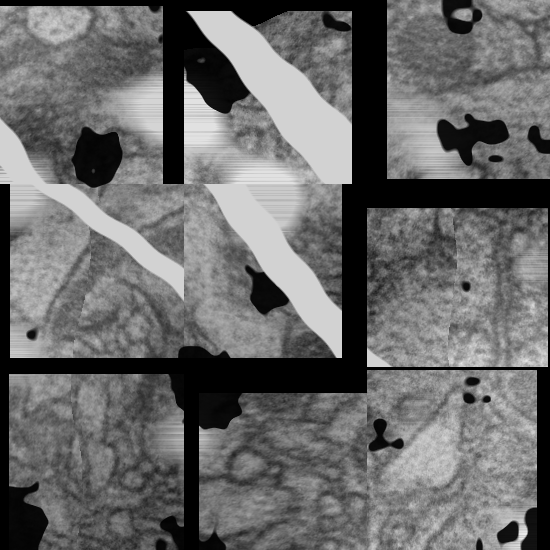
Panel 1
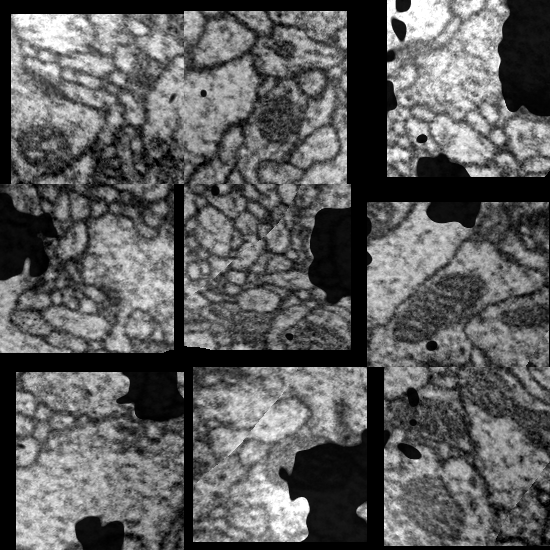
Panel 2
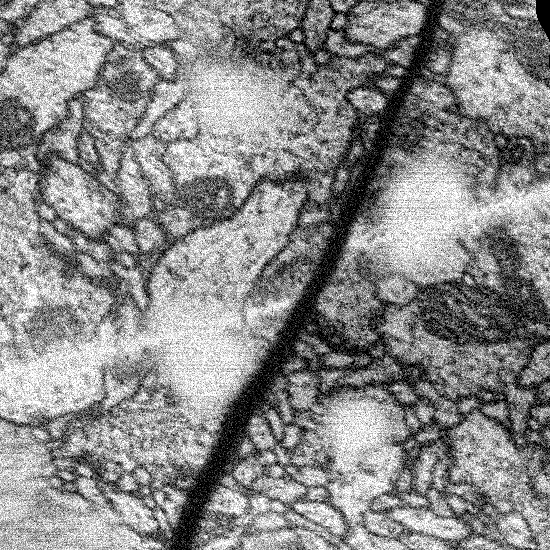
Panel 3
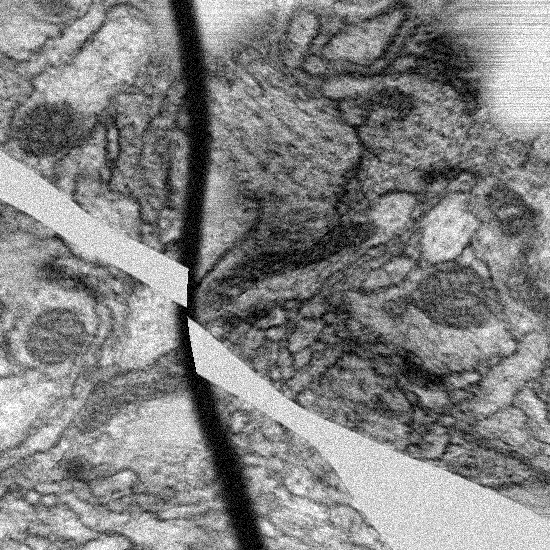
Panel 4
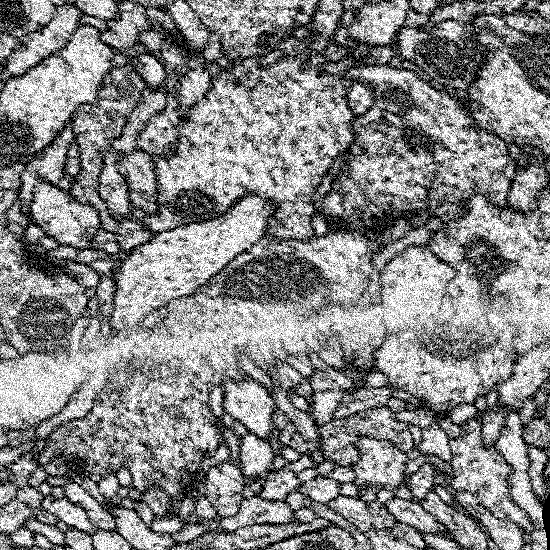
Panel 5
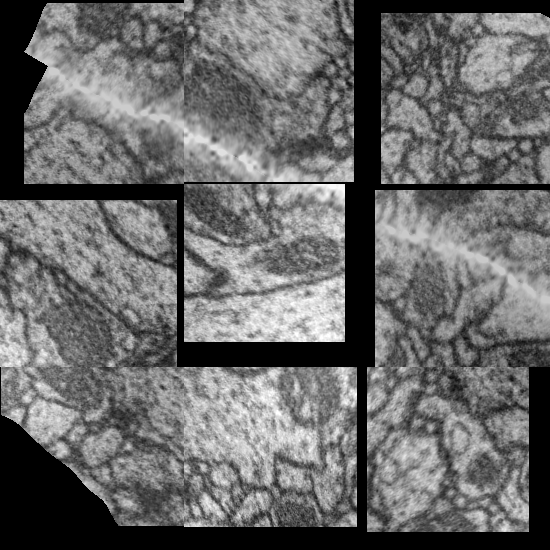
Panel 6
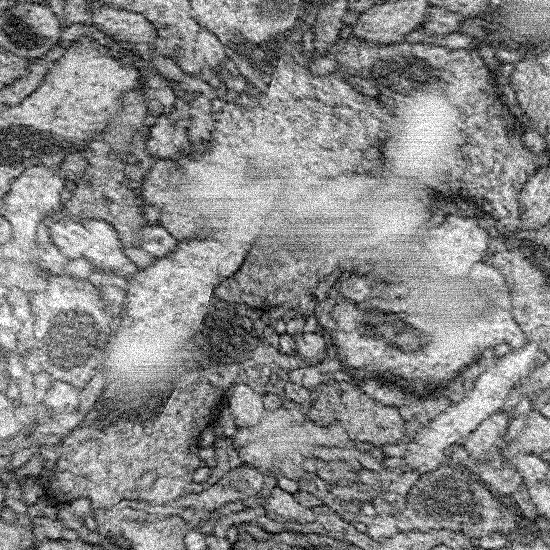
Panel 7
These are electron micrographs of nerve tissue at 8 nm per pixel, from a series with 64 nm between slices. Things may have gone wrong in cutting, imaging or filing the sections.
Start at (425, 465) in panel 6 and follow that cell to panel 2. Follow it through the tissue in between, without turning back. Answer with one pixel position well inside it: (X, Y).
(40, 18)

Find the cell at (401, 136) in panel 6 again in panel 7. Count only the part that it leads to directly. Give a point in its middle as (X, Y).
(260, 455)

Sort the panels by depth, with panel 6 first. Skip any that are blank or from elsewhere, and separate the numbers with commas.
6, 1, 2, 3, 5, 4, 7

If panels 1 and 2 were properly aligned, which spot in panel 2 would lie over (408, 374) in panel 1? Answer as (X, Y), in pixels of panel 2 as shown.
(34, 106)

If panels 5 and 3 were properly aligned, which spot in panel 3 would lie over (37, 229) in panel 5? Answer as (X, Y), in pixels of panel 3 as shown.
(57, 217)

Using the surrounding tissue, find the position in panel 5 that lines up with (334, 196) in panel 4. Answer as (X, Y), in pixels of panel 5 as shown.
(317, 196)

